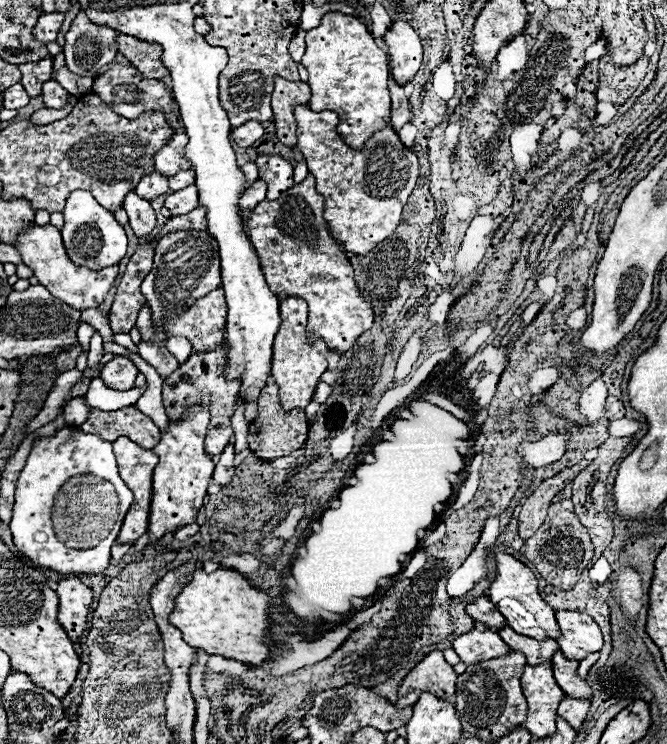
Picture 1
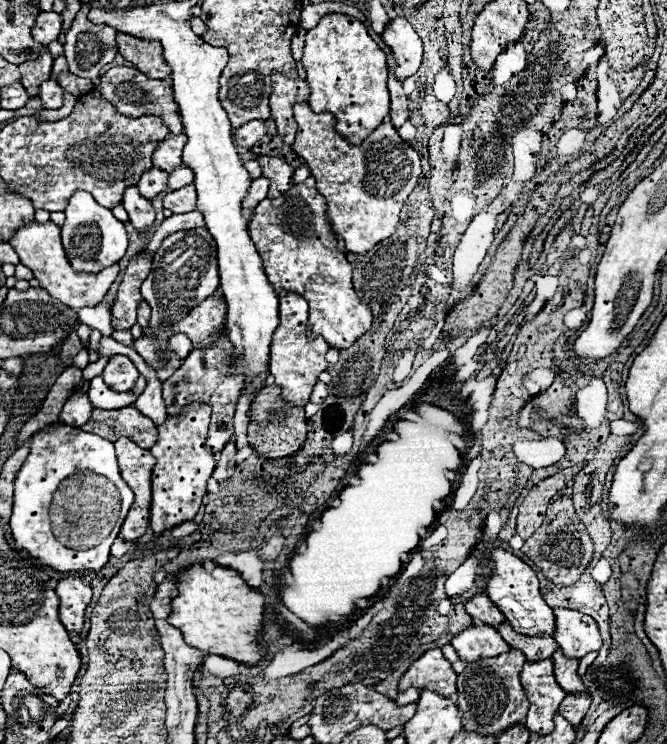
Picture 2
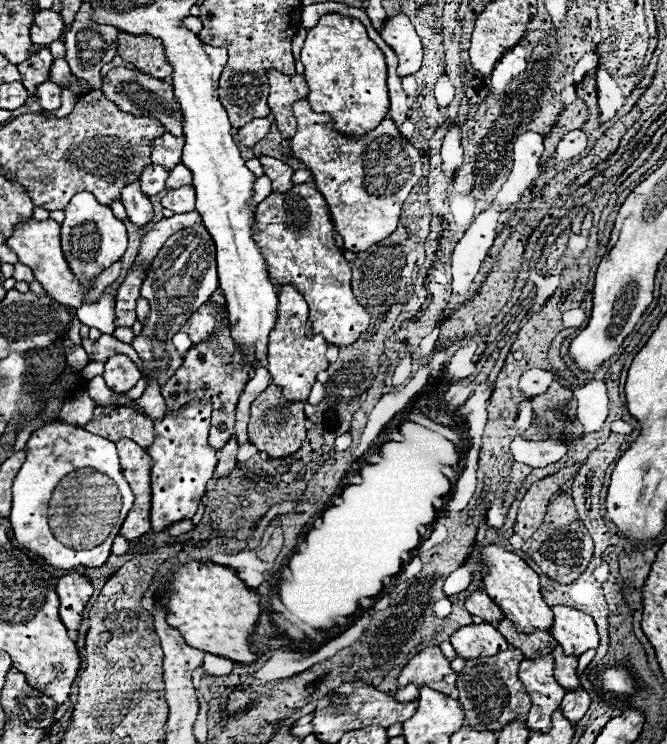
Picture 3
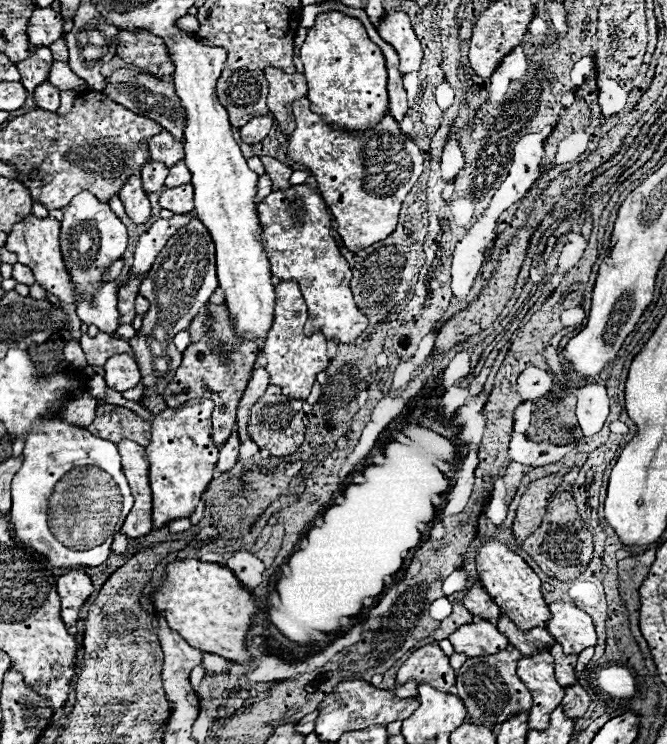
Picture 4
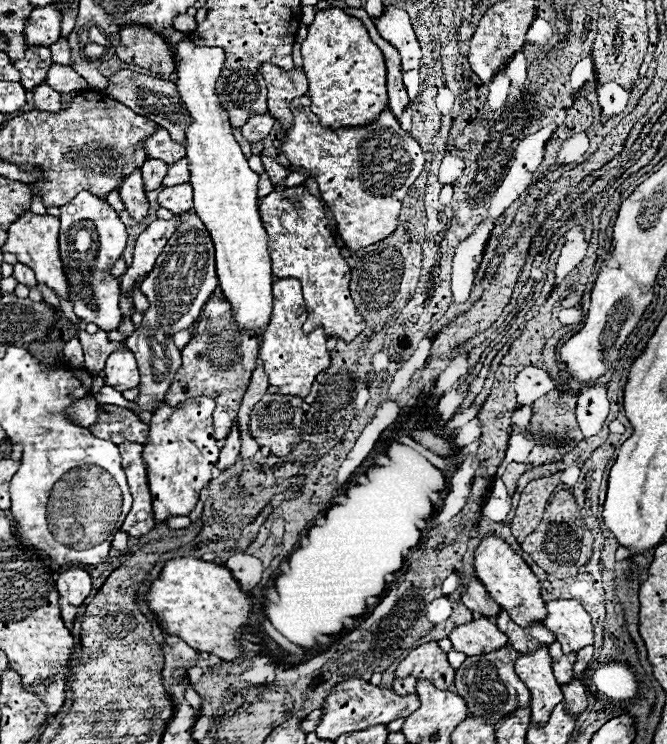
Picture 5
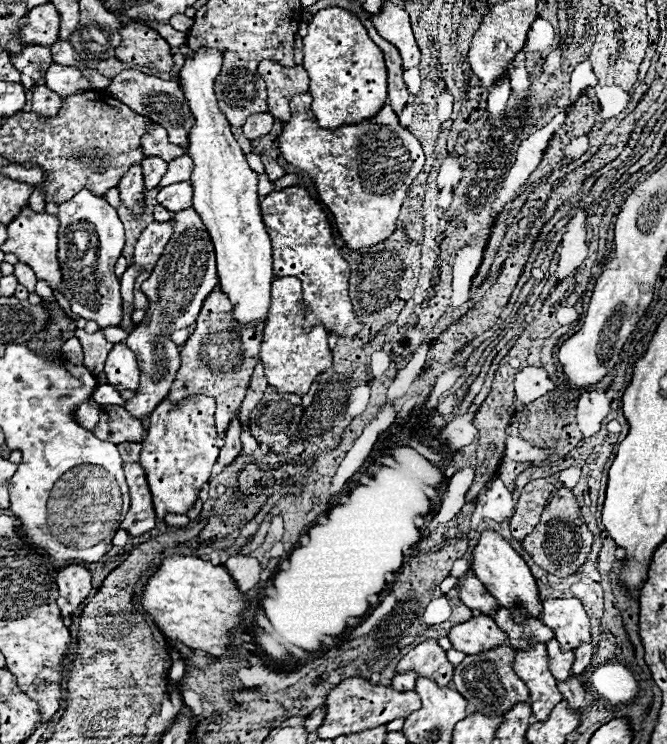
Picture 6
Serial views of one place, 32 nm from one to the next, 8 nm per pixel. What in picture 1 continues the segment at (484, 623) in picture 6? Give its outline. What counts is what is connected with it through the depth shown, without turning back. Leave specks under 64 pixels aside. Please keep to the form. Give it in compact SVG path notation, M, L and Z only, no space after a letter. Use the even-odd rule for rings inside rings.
M472 628L470 632L458 636L452 642L452 648L464 664L492 660L492 658L504 656L506 652L510 652L510 648L506 648L506 644L498 636L498 632L492 632L488 628L482 628L482 630Z

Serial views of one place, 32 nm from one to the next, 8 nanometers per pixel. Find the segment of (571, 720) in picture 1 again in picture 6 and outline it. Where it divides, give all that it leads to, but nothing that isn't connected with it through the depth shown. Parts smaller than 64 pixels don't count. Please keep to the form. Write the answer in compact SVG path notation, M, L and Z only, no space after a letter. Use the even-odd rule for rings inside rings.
M570 676L570 680L566 680L566 682L558 682L558 688L560 688L560 692L564 694L564 698L568 700L568 706L574 712L582 712L584 710L584 706L586 706L584 704L586 692L584 692L582 682L576 676Z

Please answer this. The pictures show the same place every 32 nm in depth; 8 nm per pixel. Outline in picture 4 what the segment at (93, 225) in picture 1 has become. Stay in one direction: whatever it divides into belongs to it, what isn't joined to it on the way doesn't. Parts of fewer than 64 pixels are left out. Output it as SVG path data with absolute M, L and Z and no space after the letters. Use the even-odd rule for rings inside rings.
M88 190L76 194L72 202L62 208L64 220L62 220L62 232L60 232L60 246L62 246L62 256L66 262L66 268L70 276L76 282L78 294L80 294L80 304L76 306L78 318L88 324L96 326L100 332L112 334L118 328L118 290L114 282L108 282L100 286L100 276L118 260L122 258L128 242L126 226L122 220L110 210L108 204L102 204L94 194Z

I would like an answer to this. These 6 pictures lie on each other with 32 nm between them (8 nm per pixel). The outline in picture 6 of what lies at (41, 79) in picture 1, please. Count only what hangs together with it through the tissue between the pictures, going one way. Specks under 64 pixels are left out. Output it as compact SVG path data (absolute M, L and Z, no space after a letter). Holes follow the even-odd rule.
M26 46L20 56L10 56L14 68L22 74L20 84L28 90L32 88L52 64L52 54L48 46Z

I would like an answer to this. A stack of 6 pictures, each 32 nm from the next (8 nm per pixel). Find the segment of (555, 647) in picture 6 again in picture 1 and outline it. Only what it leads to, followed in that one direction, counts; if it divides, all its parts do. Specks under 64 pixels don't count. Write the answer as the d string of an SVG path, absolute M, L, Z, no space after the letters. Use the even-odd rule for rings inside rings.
M558 650L552 656L552 668L554 668L554 678L556 684L564 690L566 696L578 698L578 700L592 700L592 688L578 676L578 662L566 660L562 652Z

